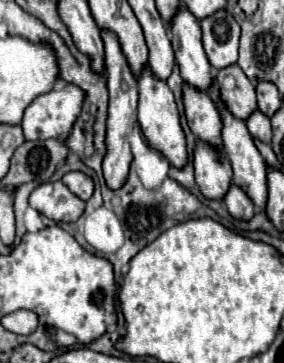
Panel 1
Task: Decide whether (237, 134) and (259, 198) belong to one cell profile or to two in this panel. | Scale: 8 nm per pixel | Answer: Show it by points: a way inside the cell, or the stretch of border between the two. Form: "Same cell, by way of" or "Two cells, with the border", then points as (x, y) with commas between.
Same cell, by way of (259, 168)

